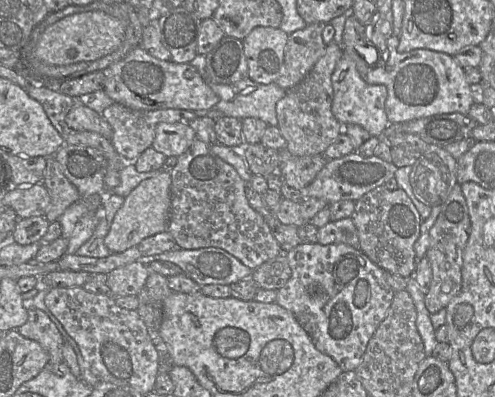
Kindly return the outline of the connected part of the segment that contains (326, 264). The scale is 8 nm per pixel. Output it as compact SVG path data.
M319 243L300 244L288 251L286 254L292 274L286 284L277 290L278 292L276 303L288 310L295 317L298 323L311 337L314 345L320 352L329 355L333 360L335 360L342 371L354 371L363 359L363 355L370 338L376 331L379 324L385 319L389 307L392 303L394 294L396 293L386 281L387 271L372 262L360 249L343 243L333 243L328 245L322 245Z

